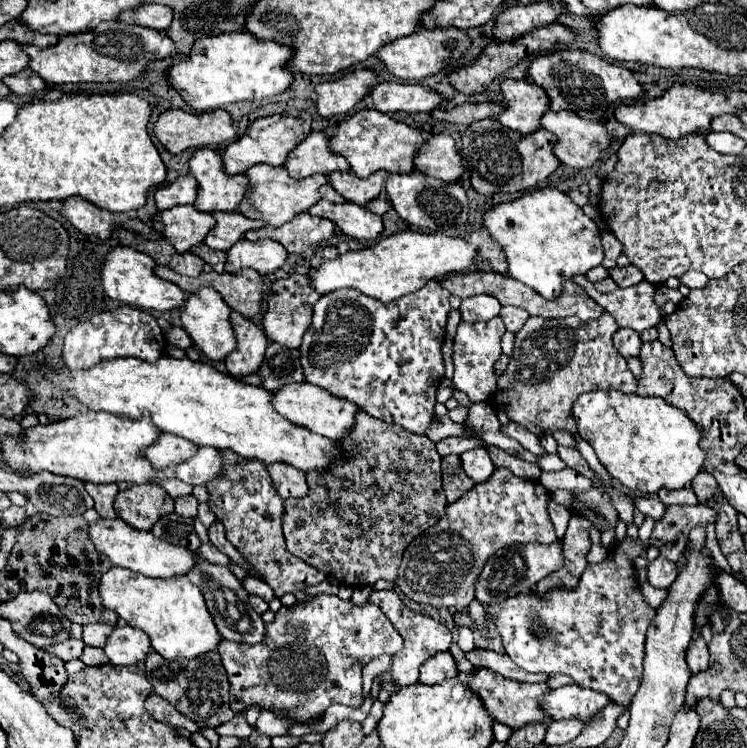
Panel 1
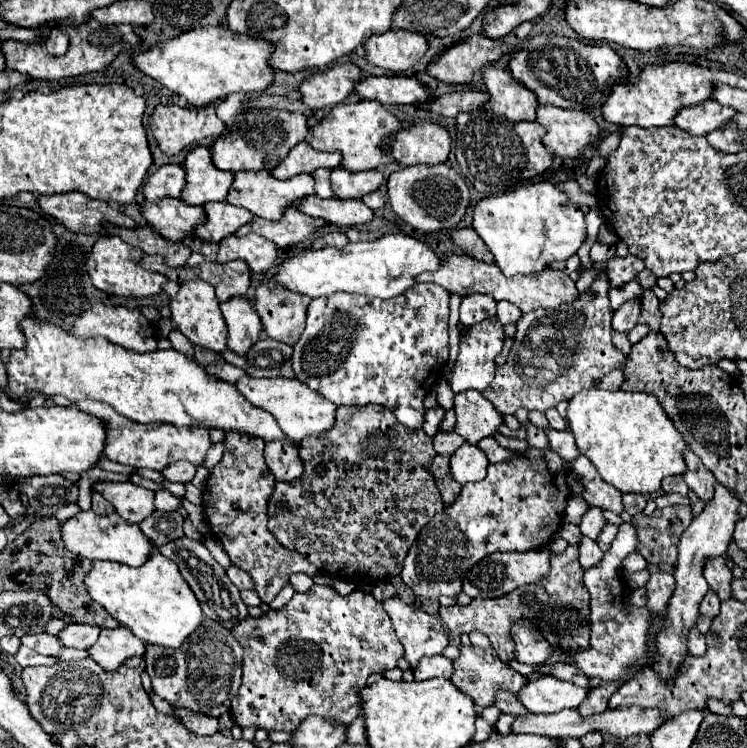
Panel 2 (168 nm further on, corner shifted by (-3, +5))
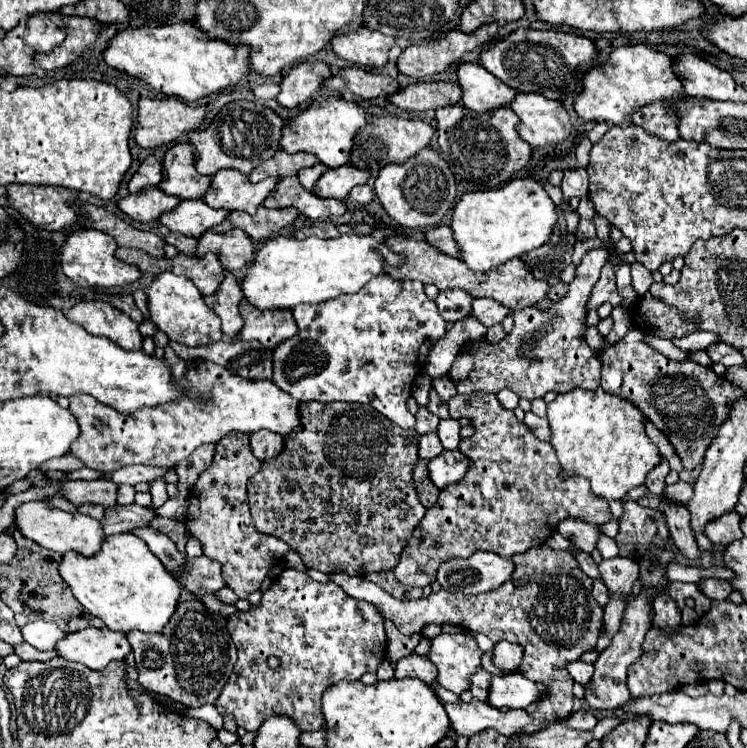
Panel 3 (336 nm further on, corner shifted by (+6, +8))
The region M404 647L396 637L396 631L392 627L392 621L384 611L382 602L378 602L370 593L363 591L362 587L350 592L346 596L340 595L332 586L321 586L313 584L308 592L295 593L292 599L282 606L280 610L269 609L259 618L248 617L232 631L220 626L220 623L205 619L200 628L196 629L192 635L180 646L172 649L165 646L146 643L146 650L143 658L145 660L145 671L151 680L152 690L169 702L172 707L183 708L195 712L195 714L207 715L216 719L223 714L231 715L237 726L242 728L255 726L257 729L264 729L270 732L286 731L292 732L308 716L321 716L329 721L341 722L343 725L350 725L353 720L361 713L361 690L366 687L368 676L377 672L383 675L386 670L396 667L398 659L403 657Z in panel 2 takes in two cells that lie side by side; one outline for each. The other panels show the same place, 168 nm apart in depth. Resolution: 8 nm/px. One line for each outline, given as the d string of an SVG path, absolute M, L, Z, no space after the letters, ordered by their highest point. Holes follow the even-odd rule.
M313 584L308 592L295 593L292 599L282 606L280 610L269 609L259 618L248 617L231 631L240 647L243 648L242 679L238 694L232 698L229 714L235 720L237 726L242 728L255 726L257 729L264 729L270 732L286 731L292 732L308 716L321 716L329 721L341 722L343 725L350 725L361 713L361 690L366 687L368 676L377 672L383 675L386 670L396 667L398 659L404 655L404 647L396 637L396 631L392 627L392 621L384 611L382 602L378 602L370 593L363 591L362 587L350 592L346 596L340 595L332 586L321 586Z
M205 619L202 626L177 649L146 643L143 658L151 689L172 707L216 719L230 712L232 698L238 694L241 685L243 648L231 631L220 623Z

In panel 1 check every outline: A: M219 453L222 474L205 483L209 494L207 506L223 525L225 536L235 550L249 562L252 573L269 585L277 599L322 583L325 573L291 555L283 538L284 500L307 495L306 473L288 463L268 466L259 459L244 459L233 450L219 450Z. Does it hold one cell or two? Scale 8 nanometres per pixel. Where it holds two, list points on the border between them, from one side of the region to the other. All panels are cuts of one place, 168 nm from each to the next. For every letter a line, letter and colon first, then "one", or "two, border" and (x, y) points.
A: two, border (268, 466), (268, 475), (272, 485), (283, 500)

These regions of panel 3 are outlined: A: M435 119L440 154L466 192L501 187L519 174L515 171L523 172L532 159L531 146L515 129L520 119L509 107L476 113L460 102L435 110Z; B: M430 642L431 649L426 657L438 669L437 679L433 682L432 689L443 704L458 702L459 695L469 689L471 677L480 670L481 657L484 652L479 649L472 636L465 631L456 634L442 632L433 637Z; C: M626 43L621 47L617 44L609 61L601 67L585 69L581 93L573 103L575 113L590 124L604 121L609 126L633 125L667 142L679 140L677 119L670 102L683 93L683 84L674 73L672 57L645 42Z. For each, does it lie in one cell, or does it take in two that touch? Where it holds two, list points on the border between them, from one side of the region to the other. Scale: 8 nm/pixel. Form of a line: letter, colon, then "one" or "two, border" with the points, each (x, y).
A: one
B: two, border (436, 682), (447, 688), (458, 696)
C: two, border (669, 102), (666, 99), (662, 99), (646, 103), (630, 117), (630, 124)

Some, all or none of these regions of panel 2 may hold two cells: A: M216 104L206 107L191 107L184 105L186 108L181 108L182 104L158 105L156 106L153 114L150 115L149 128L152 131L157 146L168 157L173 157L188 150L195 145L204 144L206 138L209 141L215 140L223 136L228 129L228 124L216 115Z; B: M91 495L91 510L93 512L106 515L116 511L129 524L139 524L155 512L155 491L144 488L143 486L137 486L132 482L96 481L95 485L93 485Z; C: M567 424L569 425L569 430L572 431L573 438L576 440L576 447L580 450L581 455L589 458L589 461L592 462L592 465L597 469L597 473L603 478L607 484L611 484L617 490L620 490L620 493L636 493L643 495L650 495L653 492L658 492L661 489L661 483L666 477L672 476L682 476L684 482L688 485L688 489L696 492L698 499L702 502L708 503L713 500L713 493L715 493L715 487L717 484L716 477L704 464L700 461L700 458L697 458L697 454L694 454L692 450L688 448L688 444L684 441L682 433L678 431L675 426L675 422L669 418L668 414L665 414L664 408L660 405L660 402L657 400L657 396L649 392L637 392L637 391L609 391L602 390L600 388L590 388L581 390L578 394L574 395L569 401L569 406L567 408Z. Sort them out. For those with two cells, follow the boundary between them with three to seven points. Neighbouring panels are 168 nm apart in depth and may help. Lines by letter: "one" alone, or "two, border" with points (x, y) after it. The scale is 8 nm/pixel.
A: one
B: two, border (93, 490), (99, 492), (115, 510)
C: two, border (689, 449), (683, 452), (684, 463), (687, 468), (682, 475)

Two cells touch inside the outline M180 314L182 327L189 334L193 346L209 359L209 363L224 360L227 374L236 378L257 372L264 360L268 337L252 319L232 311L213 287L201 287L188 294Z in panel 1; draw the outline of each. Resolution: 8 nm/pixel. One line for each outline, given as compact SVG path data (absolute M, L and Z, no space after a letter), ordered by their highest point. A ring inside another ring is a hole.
M201 287L198 291L188 294L182 304L182 327L189 334L193 346L209 359L209 363L225 360L235 347L236 337L229 319L231 313L230 307L213 287Z
M232 311L229 319L236 344L224 360L227 374L239 378L256 373L264 360L268 337L262 327L236 311Z

